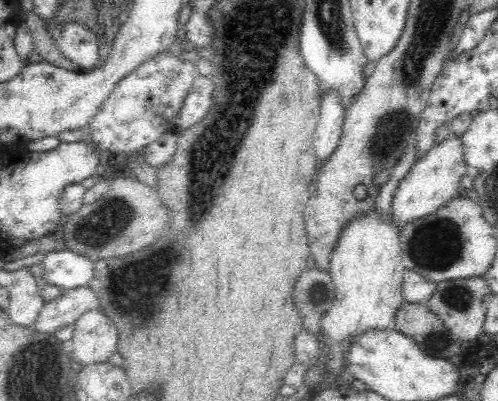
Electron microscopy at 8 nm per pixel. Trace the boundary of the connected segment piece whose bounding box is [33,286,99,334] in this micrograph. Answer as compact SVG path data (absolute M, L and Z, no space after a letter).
M89 286L63 290L58 298L43 304L33 329L54 334L59 328L75 323L85 312L98 307L96 293Z

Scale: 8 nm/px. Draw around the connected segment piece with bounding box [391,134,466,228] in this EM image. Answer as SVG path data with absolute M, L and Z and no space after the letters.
M450 134L450 136L425 153L421 160L415 161L409 172L400 180L398 188L391 200L391 219L393 223L402 228L404 224L430 216L448 200L459 196L461 180L466 175L466 163L464 161L464 145L462 137Z

